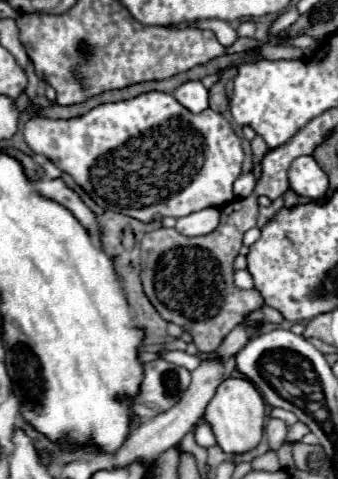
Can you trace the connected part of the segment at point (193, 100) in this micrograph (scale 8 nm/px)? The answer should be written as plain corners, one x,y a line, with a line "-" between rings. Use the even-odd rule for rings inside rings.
185,82
173,92
173,96
191,112
203,112
205,108
209,108
207,88
201,82

